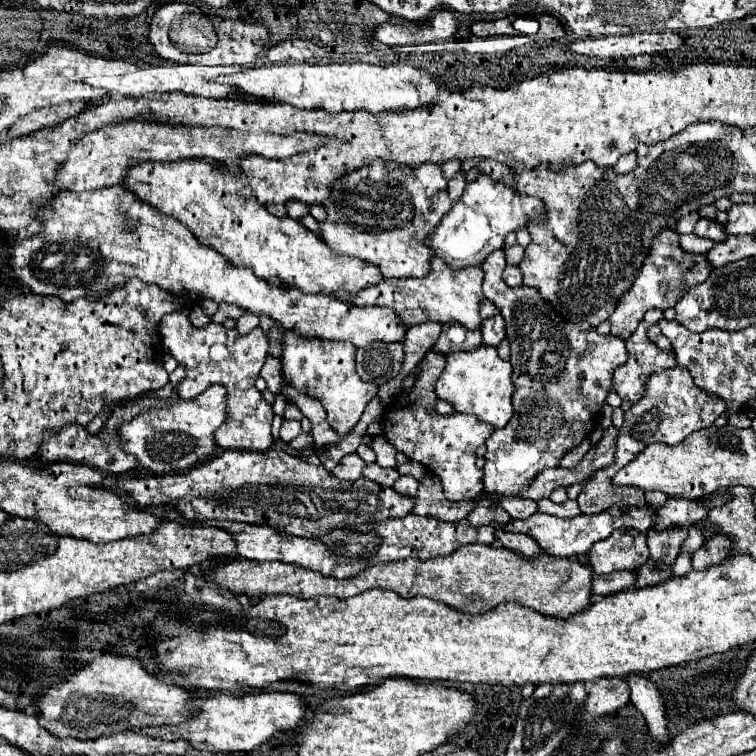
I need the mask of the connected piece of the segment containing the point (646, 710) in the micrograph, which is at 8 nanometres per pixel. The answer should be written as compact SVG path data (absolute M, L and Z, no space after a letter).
M629 676L629 688L631 688L631 702L645 716L651 736L661 746L667 746L671 736L667 734L667 718L659 690L651 680L643 676Z

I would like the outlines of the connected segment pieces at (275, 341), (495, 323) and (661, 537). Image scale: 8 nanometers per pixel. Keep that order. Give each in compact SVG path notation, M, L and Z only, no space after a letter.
M275 324L275 326L267 332L267 340L269 340L269 356L279 358L279 338L283 338L283 334L285 334L285 330L283 330L279 324Z
M495 314L493 318L483 320L481 334L483 334L483 344L499 346L499 342L505 338L505 322L503 322L501 314Z
M669 528L663 532L651 530L647 534L647 544L649 544L649 552L651 558L657 562L669 562L673 564L677 554L681 552L681 544L687 538L687 530L681 528Z

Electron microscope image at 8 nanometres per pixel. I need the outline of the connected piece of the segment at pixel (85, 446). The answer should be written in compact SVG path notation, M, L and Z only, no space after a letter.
M141 400L141 402L133 402L133 404L127 404L127 406L115 406L113 412L109 414L109 418L105 420L105 426L101 428L99 434L95 436L89 436L85 432L83 426L79 424L69 424L67 428L61 428L57 434L47 434L43 444L41 444L41 452L39 452L39 462L41 464L51 464L51 462L77 462L77 464L87 464L95 470L103 470L107 474L125 474L131 470L131 460L135 460L131 454L125 454L121 450L121 444L119 444L119 438L117 438L117 428L123 424L123 422L129 422L135 414L143 412L147 406L163 406L165 402L163 400Z

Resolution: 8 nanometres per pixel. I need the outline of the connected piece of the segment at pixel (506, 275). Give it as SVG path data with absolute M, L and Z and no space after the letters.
M507 266L505 272L503 272L503 280L509 284L509 286L519 286L523 282L523 274L519 270L519 266Z

